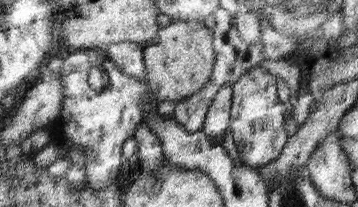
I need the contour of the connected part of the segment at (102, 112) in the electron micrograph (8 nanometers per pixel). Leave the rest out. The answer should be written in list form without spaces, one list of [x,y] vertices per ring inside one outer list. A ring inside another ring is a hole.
[[[172,21],[169,26],[159,31],[159,37],[144,48],[147,79],[134,79],[124,73],[110,58],[106,51],[75,51],[67,56],[60,68],[61,79],[65,91],[65,98],[61,115],[57,118],[62,125],[60,135],[54,142],[67,141],[77,145],[85,155],[86,181],[89,187],[98,191],[119,181],[122,162],[126,161],[122,155],[124,143],[134,135],[137,125],[143,123],[143,105],[146,102],[159,103],[162,101],[180,102],[198,93],[212,77],[215,70],[216,50],[213,29],[206,27],[202,21]],[[94,67],[102,67],[109,76],[109,84],[100,91],[92,89],[88,77]]]

